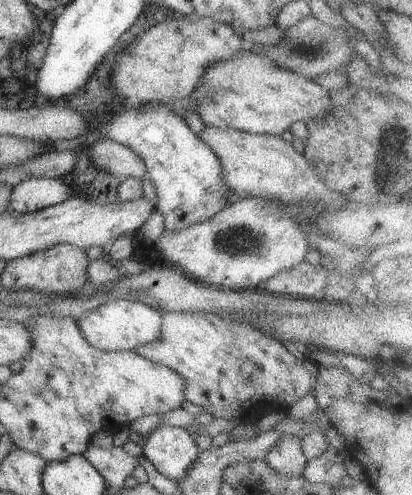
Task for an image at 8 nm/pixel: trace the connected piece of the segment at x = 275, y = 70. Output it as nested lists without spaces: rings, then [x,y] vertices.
[[[247,47],[236,51],[230,59],[211,64],[201,76],[201,83],[191,92],[197,103],[197,113],[205,126],[233,128],[259,135],[282,135],[291,126],[304,125],[308,119],[328,119],[331,116],[329,92],[318,83],[297,72],[279,67],[265,54],[250,51]]]

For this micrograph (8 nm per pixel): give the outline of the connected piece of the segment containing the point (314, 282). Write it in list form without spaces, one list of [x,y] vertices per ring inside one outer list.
[[[304,260],[288,270],[277,272],[265,282],[270,293],[322,301],[328,275],[330,273],[319,264]]]

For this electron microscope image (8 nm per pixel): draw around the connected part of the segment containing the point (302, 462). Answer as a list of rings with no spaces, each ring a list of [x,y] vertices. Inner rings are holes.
[[[281,433],[276,444],[270,448],[263,459],[274,474],[283,474],[288,477],[299,477],[309,460],[306,459],[300,446],[297,434]]]

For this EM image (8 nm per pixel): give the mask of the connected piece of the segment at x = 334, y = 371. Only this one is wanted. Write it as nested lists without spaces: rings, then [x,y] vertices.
[[[320,366],[314,391],[321,410],[335,400],[348,399],[351,384],[355,381],[354,376],[344,366]]]

